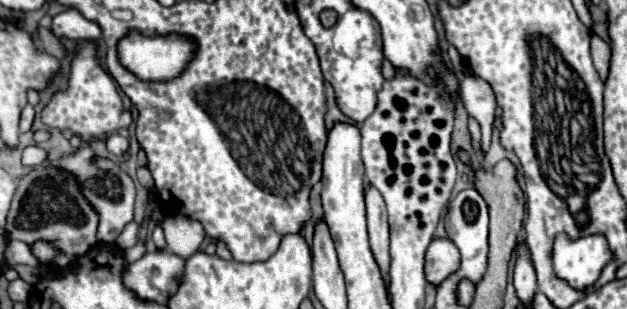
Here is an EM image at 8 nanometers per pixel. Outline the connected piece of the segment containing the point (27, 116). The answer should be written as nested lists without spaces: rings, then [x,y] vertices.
[[[27,104],[21,112],[21,126],[19,126],[21,132],[29,132],[31,126],[33,126],[33,120],[35,120],[35,110],[33,110],[31,104]]]

